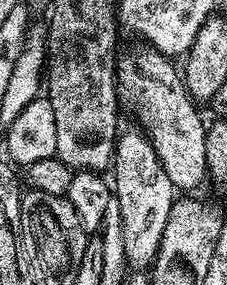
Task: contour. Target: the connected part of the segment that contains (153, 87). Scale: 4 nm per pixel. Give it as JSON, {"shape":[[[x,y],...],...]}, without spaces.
{"shape":[[[140,48],[130,58],[118,57],[115,62],[117,69],[117,97],[120,105],[137,113],[140,129],[148,134],[150,144],[155,148],[155,156],[159,156],[159,164],[163,164],[163,172],[167,172],[167,180],[171,180],[174,191],[197,192],[201,185],[206,185],[207,172],[207,140],[205,139],[206,119],[201,119],[198,105],[189,95],[185,80],[180,69],[172,66],[170,59],[157,53],[152,48]]]}

